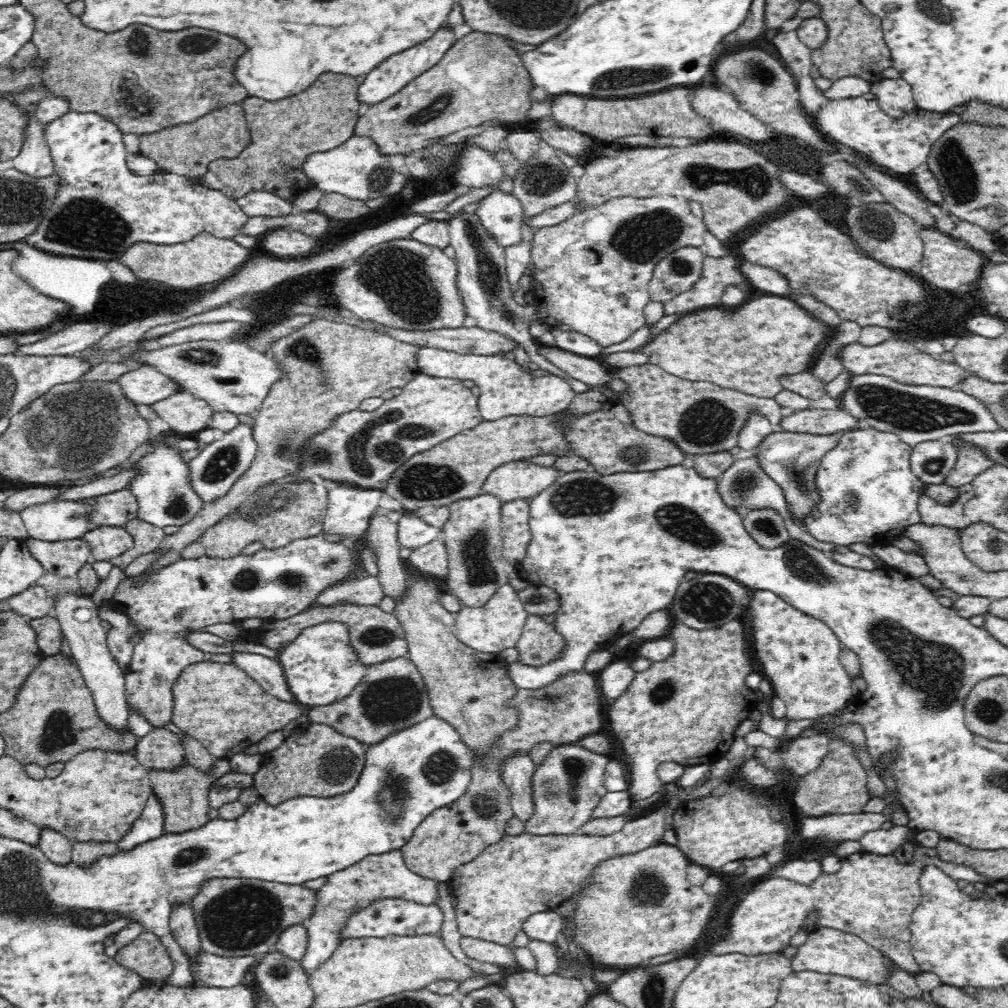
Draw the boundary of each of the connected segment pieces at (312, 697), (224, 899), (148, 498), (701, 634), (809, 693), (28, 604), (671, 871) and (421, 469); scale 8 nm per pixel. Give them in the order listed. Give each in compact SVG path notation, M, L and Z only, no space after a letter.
M339 622L306 628L293 643L279 652L278 661L283 666L291 693L298 703L306 706L324 706L346 698L366 676L368 667L358 661L348 643L348 628Z
M212 878L204 883L191 900L197 922L201 947L218 956L254 956L258 952L270 952L275 942L289 926L303 925L318 908L318 890L302 885L288 885L251 878Z
M169 430L156 434L148 440L147 454L134 460L132 471L134 478L126 488L134 494L138 502L137 518L156 527L164 529L166 526L182 527L194 520L198 512L204 508L206 502L192 485L191 468L185 459L186 451L174 447L173 443L182 439L183 435Z
M669 608L656 611L642 620L638 636L646 640L670 638L675 642L674 654L666 660L653 662L645 671L638 671L627 691L611 702L607 714L616 740L620 740L626 756L632 761L628 790L634 801L660 794L662 784L658 784L656 772L663 763L676 762L689 767L711 765L721 760L734 742L734 731L757 705L754 690L745 686L746 675L752 670L752 660L746 654L743 620L730 620L718 629L698 631L675 620Z
M751 591L746 619L752 621L756 658L773 686L773 692L784 700L786 717L794 720L820 720L823 716L844 710L853 700L852 677L840 662L842 644L826 624L799 612L772 591Z
M35 584L24 592L11 596L8 602L12 610L16 610L18 614L30 620L52 614L52 609L48 604L48 594L40 585Z
M662 842L640 852L614 854L597 864L566 900L573 906L572 914L564 916L562 934L566 941L586 951L594 963L620 967L649 965L654 956L692 946L704 934L706 924L714 916L719 897L706 895L701 886L688 881L686 869L691 863L677 846Z
M556 415L505 416L493 421L483 420L477 427L405 459L380 488L402 505L404 513L418 513L428 507L449 507L458 500L483 494L487 476L507 462L540 454L559 457L567 453L568 441L564 431L556 425Z

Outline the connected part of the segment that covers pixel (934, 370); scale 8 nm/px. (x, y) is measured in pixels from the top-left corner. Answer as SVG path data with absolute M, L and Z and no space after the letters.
M888 339L872 346L856 341L852 344L844 344L838 352L838 357L845 370L851 374L888 376L902 384L928 384L952 389L957 388L962 380L971 375L957 363L942 362L937 357L920 351L914 342L906 342L906 340Z

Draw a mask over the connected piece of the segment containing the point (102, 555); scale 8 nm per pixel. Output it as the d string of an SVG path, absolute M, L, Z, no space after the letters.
M102 526L86 532L83 539L90 546L93 560L110 561L127 552L133 536L124 527Z

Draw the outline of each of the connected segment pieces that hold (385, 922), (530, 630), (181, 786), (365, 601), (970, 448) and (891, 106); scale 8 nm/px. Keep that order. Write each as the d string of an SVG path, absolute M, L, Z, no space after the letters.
M380 898L366 908L354 910L344 926L340 928L340 938L342 939L362 939L362 938L382 938L390 935L398 936L420 936L438 935L444 922L444 913L438 905L420 904L413 900L403 898Z
M530 615L515 647L520 650L519 662L540 666L558 658L564 646L566 643L553 624L546 624L541 616Z
M218 759L213 773L204 773L202 769L193 765L182 767L177 771L149 771L153 793L158 793L162 797L163 806L165 806L164 831L166 833L183 833L205 825L210 820L208 812L211 808L208 802L208 792L211 789L212 780L216 780L218 776L230 771L230 764L226 759Z
M376 576L364 580L346 580L327 588L315 598L308 609L336 605L378 606L386 597Z
M960 435L945 439L954 445L957 452L957 461L946 477L945 484L959 488L962 485L971 484L978 474L997 464L983 448L963 440Z
M882 78L880 81L872 83L870 91L876 95L880 107L892 117L901 118L917 109L911 86L902 78Z

